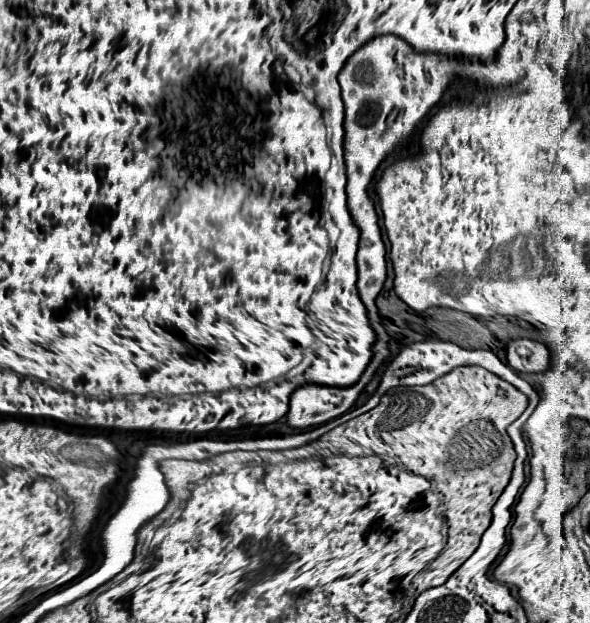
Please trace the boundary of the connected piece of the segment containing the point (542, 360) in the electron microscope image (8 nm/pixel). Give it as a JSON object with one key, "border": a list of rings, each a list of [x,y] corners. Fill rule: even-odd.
{"border":[[[517,338],[507,344],[507,362],[517,372],[545,372],[551,366],[551,354],[541,342]]]}

